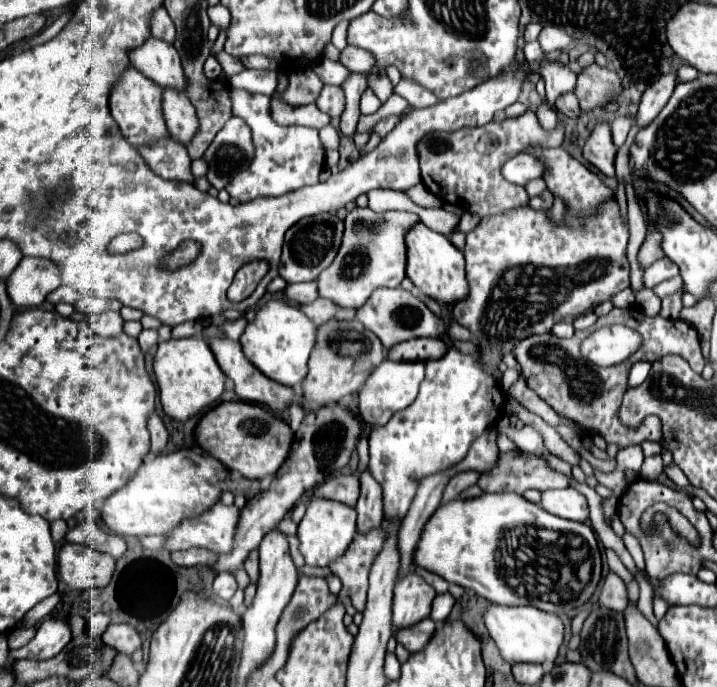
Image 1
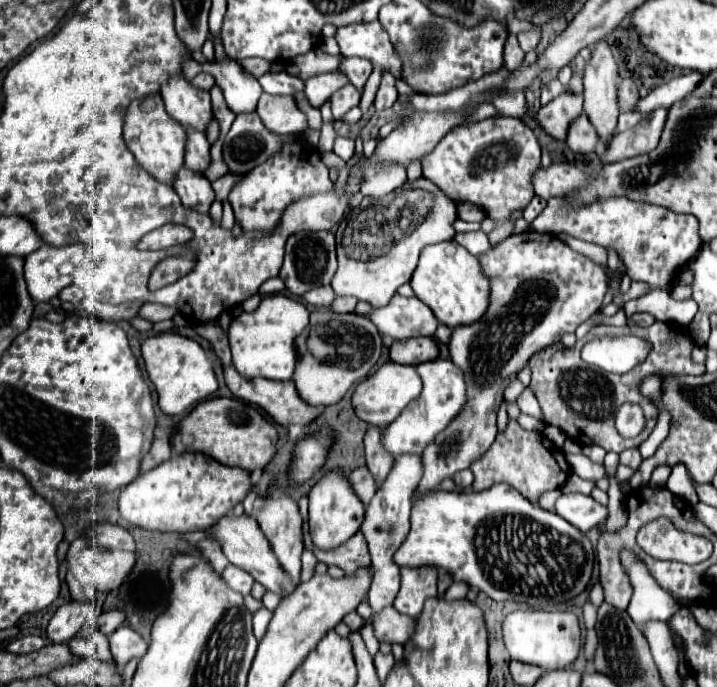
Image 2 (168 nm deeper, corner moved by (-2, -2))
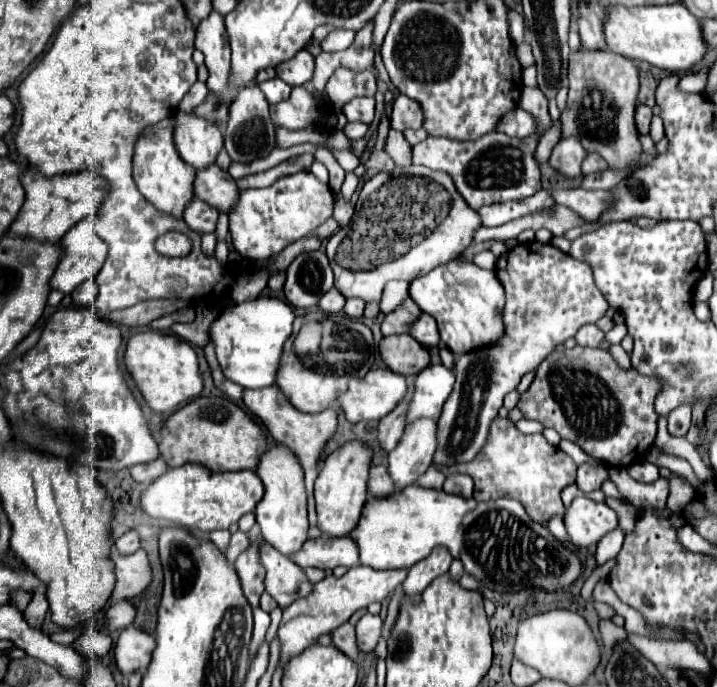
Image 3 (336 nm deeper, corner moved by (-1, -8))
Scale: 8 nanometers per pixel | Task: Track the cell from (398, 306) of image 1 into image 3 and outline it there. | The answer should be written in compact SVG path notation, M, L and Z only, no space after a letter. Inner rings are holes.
M421 314L413 324L409 324L409 336L413 336L423 346L437 346L440 335L435 319L428 314Z

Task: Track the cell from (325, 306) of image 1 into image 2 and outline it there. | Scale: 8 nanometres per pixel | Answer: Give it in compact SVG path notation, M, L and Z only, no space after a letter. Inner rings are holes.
M340 296L340 298L334 300L332 310L334 310L334 312L354 312L356 302L358 302L358 298L346 298L346 296Z

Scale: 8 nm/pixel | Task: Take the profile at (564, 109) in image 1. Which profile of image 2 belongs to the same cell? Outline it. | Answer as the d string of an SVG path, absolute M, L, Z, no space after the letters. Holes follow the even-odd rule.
M582 114L568 132L568 146L572 152L576 154L590 154L596 152L598 148L598 132L594 132L594 126L590 124L590 120L586 118L586 114Z

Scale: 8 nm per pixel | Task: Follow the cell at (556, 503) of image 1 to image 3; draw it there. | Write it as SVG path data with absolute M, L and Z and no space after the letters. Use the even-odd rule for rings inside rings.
M579 496L565 508L565 528L575 546L591 546L617 528L617 514L603 502Z

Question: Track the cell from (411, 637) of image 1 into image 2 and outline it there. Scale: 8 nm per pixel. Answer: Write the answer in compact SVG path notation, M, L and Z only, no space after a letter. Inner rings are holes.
M388 606L386 610L382 610L382 614L372 616L372 628L378 642L404 644L414 632L414 620L398 614L398 610Z

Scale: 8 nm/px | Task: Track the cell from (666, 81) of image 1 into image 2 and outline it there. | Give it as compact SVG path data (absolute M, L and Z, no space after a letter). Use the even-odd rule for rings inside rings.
M658 108L650 114L650 118L636 128L628 132L614 132L614 138L610 140L610 146L598 154L600 162L620 162L626 158L634 158L638 154L648 154L658 146L658 138L662 134L664 122L666 122L666 110Z

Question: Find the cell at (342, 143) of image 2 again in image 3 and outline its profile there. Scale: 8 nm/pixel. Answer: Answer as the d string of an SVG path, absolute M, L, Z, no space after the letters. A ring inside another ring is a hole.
M347 172L345 174L345 180L343 180L343 186L341 186L343 196L345 198L351 198L353 192L355 192L355 188L357 188L357 184L359 184L359 178L355 176L355 172Z

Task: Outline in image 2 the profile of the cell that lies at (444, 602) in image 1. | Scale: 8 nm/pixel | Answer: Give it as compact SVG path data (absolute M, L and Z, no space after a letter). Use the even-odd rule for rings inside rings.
M452 582L452 586L446 590L444 598L446 600L460 600L460 598L466 598L466 592L468 592L468 586L464 582Z

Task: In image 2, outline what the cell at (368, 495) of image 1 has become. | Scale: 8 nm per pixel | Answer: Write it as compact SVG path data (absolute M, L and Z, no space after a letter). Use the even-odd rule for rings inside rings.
M370 426L364 438L364 448L366 448L366 466L374 474L378 486L384 482L392 468L392 458L390 452L382 446L382 430L378 426Z

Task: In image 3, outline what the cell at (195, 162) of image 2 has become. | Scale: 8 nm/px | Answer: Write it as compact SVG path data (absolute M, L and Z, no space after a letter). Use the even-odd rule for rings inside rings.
M209 164L199 168L195 174L195 196L221 212L229 212L229 208L233 208L233 200L239 196L239 190L225 170L217 164Z

